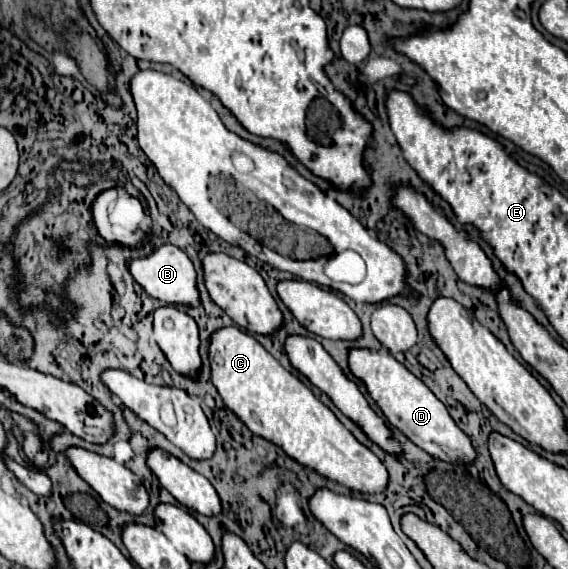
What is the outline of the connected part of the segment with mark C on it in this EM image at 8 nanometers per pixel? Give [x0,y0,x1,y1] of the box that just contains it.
[210,327,388,493]

